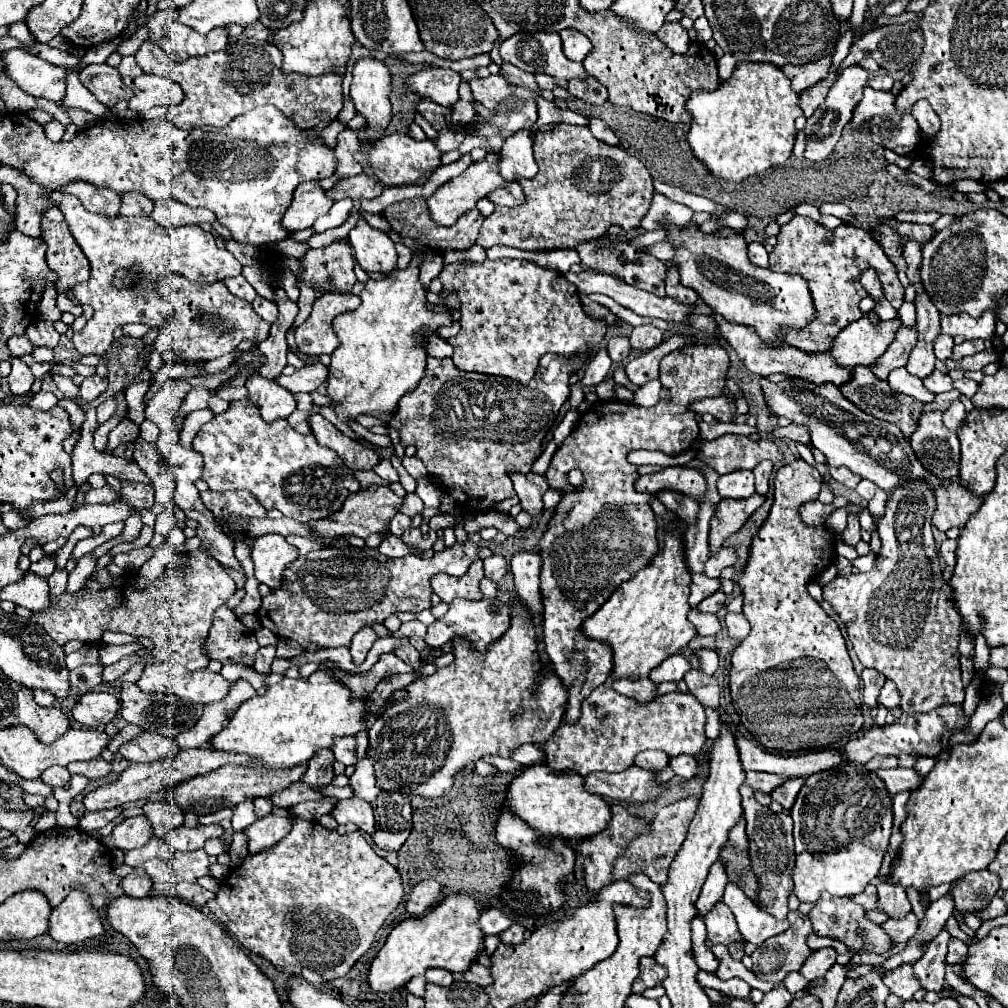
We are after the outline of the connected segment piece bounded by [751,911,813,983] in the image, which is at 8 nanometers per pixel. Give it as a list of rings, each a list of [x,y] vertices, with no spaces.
[[[795,911],[789,913],[787,919],[791,923],[789,931],[769,937],[751,955],[753,959],[751,971],[763,981],[771,983],[783,981],[785,975],[797,971],[811,953],[811,949],[805,943],[807,935],[813,931],[809,917]]]

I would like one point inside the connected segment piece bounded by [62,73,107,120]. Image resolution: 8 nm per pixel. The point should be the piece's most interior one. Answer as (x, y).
(77, 96)

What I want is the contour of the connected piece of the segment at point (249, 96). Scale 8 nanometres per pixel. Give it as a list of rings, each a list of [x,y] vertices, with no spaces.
[[[239,39],[231,43],[229,49],[219,53],[209,53],[207,57],[191,57],[183,63],[173,63],[161,49],[159,43],[145,41],[135,55],[139,67],[145,73],[167,75],[177,81],[189,99],[189,113],[197,117],[197,125],[213,125],[225,127],[235,117],[247,113],[257,105],[275,105],[287,117],[291,117],[297,125],[305,129],[317,127],[323,121],[337,119],[343,109],[343,79],[339,75],[327,77],[299,77],[299,73],[283,73],[281,63],[283,57],[273,43],[257,41],[257,39]]]

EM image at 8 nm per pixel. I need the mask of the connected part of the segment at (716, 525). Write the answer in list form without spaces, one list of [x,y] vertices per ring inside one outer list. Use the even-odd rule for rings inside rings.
[[[751,495],[749,499],[743,501],[721,501],[717,505],[717,513],[711,519],[711,531],[709,531],[709,547],[711,553],[717,553],[723,545],[723,541],[737,533],[745,521],[763,505],[765,497],[761,495]]]

